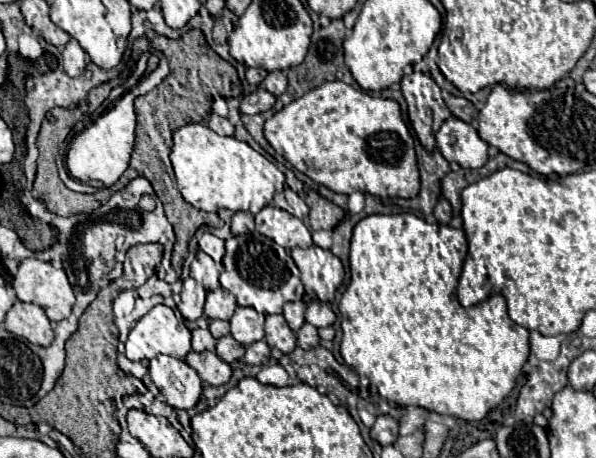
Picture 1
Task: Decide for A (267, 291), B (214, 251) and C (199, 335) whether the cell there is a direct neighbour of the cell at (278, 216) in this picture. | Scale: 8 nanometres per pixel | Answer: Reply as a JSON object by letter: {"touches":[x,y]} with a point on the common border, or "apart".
{"A":{"touches":[267,237]},"B":"apart","C":"apart"}

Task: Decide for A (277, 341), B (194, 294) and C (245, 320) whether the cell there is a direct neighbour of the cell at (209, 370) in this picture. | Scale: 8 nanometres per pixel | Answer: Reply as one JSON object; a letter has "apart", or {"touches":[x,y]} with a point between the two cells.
{"A":"apart","B":"apart","C":"apart"}

